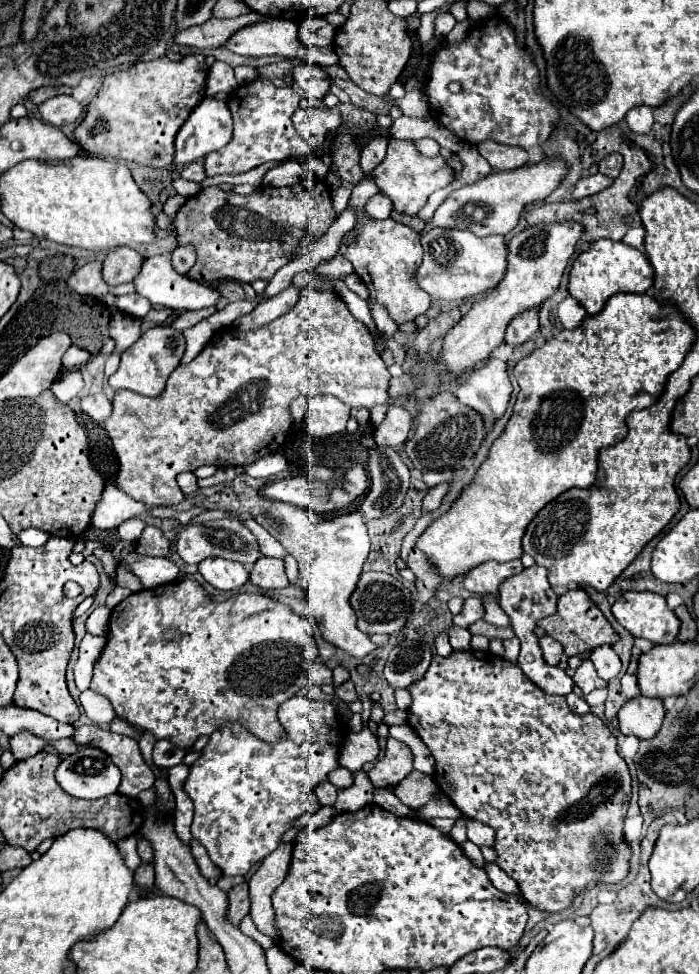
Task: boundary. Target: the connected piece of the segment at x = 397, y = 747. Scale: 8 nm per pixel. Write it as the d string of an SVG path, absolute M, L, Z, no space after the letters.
M388 737L386 753L380 761L376 761L368 777L374 783L374 787L388 787L400 783L412 769L414 765L412 765L410 749L404 743Z

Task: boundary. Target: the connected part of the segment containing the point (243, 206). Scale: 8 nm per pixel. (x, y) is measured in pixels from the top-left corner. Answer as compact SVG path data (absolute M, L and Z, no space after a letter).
M302 183L294 187L258 187L250 195L236 195L232 191L222 191L220 187L204 187L196 197L190 197L180 211L172 217L178 229L180 245L190 243L196 247L196 265L188 271L190 279L198 283L216 283L224 279L252 283L256 279L270 281L280 267L296 257L296 249L304 239L304 233L314 233L314 241L324 237L328 229L336 223L338 213L332 213L330 191L306 191Z

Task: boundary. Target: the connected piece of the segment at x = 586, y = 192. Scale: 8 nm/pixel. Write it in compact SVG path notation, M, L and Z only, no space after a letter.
M602 173L592 175L592 177L586 177L586 179L580 179L580 181L576 183L576 189L574 189L572 199L590 197L590 195L594 195L594 193L598 193L598 191L610 187L610 185L612 185L612 179L610 179L610 177L604 177Z

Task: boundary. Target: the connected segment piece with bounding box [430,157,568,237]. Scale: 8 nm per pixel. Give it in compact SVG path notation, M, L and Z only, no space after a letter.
M550 157L542 159L540 163L520 167L514 171L496 171L490 173L488 177L466 185L458 191L452 191L450 197L436 209L434 217L430 223L434 227L450 227L450 229L470 229L478 237L488 237L488 235L506 235L512 231L520 219L520 213L536 201L544 201L568 175L568 165L564 161Z

